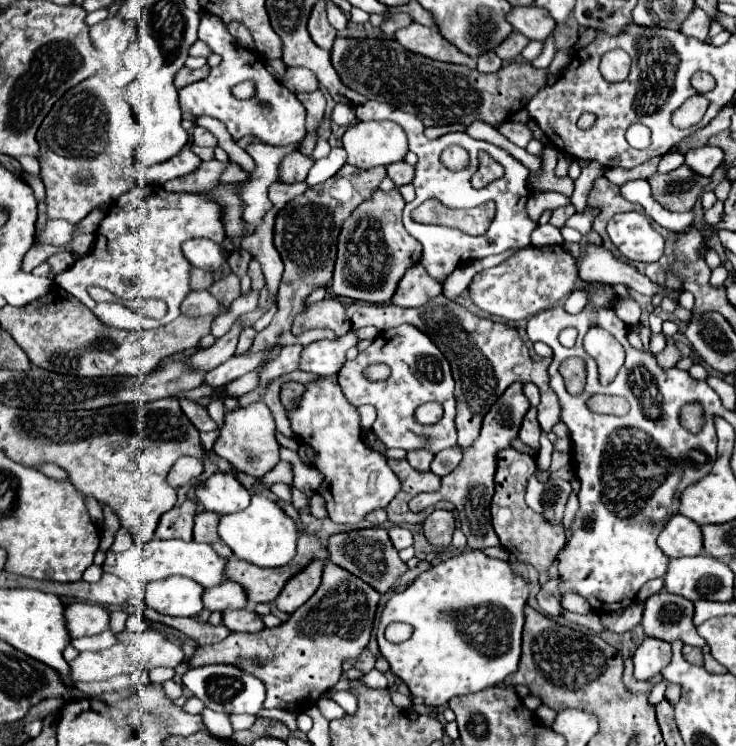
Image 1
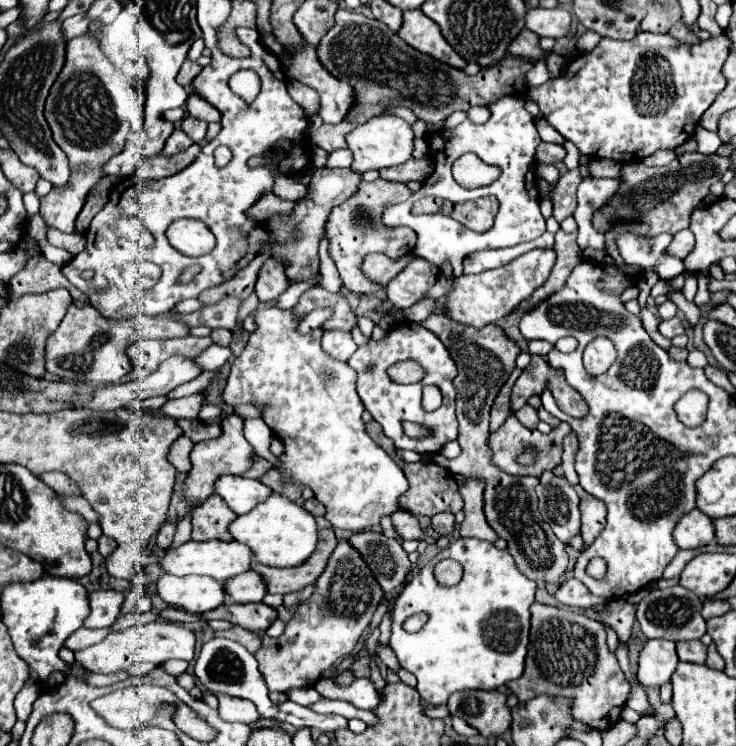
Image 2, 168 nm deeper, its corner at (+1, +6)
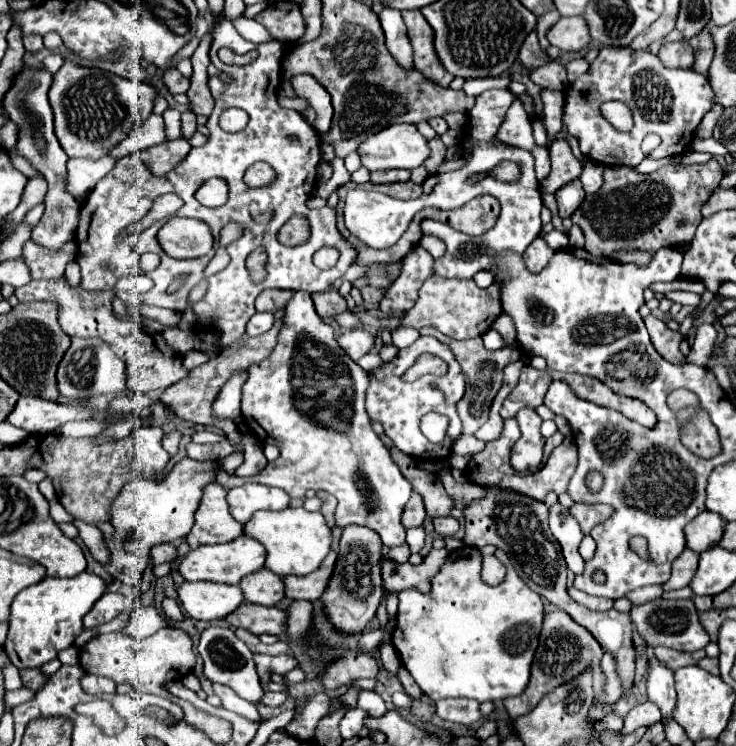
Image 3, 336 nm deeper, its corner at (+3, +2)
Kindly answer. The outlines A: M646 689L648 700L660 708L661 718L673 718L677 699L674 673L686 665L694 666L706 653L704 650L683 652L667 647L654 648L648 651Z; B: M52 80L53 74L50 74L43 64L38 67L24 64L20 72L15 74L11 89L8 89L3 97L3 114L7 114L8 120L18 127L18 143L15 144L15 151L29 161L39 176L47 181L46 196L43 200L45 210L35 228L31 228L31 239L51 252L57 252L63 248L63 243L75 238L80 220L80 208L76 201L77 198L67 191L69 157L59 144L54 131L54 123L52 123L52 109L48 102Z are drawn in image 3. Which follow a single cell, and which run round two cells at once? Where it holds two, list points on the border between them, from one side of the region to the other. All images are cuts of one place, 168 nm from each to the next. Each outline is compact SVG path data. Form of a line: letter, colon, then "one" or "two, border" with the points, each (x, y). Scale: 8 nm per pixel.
A: two, border (654, 650), (655, 656), (674, 672)
B: one

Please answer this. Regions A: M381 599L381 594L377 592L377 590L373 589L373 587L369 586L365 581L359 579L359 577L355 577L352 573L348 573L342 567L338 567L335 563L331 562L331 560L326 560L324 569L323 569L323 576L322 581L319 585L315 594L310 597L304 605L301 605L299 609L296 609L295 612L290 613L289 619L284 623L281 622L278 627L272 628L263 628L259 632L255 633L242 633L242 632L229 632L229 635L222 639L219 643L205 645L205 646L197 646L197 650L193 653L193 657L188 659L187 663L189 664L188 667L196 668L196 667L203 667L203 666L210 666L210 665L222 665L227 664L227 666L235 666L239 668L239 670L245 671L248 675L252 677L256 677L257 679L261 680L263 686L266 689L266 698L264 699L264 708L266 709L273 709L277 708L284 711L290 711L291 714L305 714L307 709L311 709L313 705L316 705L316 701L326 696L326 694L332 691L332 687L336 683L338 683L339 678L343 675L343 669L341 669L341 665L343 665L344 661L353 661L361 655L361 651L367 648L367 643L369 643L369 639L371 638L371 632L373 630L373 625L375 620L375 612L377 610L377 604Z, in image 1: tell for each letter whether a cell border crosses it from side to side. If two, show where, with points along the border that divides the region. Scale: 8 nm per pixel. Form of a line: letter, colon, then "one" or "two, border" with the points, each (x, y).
A: one

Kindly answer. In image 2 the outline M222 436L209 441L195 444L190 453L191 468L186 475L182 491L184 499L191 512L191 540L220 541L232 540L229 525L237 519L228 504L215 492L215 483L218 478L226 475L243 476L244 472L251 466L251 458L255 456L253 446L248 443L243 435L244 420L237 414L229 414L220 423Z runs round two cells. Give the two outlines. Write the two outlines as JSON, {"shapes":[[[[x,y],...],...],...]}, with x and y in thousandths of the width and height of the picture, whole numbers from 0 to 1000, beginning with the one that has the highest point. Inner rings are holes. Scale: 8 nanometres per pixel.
{"shapes":[[[[313,554],[299,568],[303,579],[300,586],[265,595],[258,607],[260,627],[247,650],[247,658],[250,658],[249,664],[254,677],[260,681],[289,664],[296,641],[307,637],[330,638],[341,625],[341,614],[346,611],[344,598],[330,583],[332,563],[329,559]]],[[[293,660],[281,666],[280,672],[258,682],[260,686],[260,724],[299,725],[315,724],[311,704],[322,696],[310,676]]]]}

